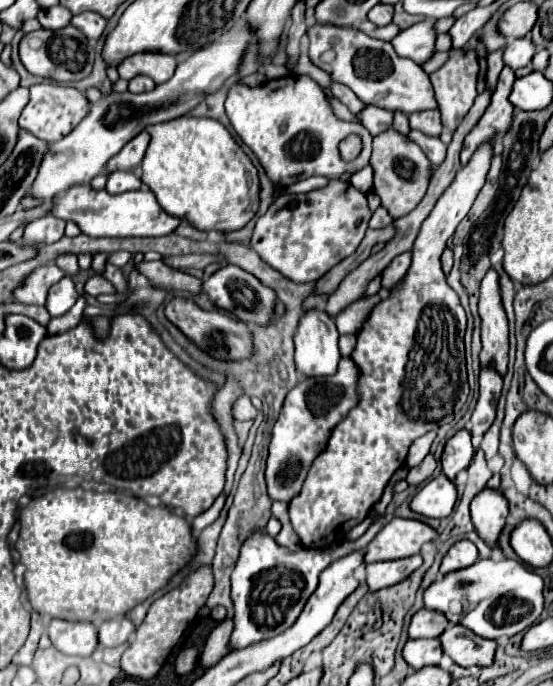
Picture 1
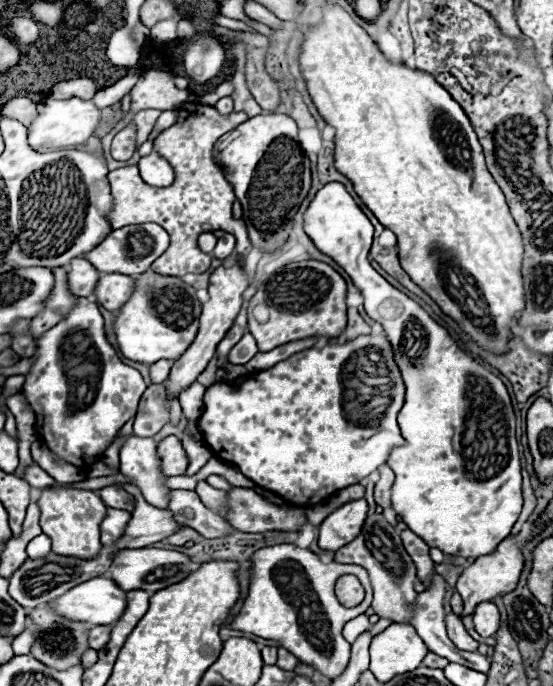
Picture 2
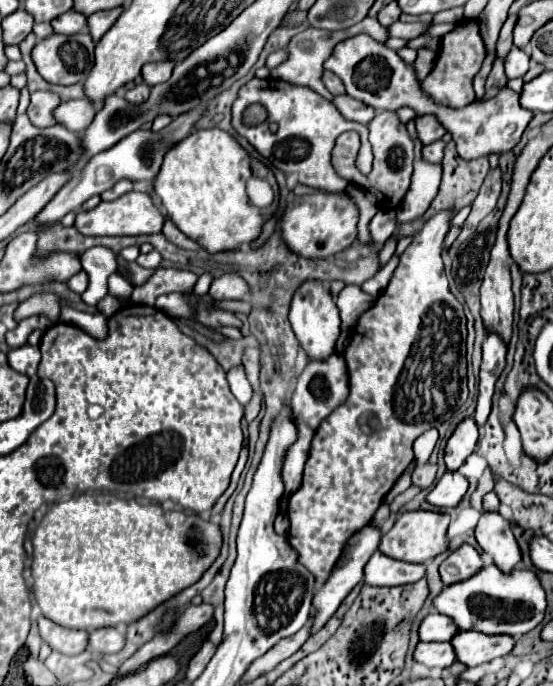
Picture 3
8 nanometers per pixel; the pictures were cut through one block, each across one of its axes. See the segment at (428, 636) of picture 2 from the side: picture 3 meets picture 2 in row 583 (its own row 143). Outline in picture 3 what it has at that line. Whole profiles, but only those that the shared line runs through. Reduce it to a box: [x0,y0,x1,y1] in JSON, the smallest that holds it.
[422,140,444,164]

